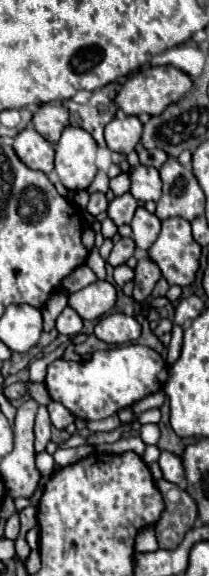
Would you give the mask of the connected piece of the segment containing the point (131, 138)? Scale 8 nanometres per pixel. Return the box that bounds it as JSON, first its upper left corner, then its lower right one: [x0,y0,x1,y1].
[104,116,142,154]

